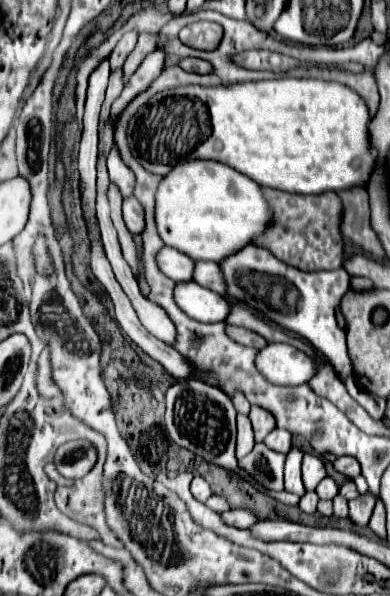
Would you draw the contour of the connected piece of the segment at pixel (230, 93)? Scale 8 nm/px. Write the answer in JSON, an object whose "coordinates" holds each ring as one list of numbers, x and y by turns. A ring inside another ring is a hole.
{"coordinates":[[282,77,282,79,270,79,270,81,244,81,244,83,232,83,232,85,218,85,218,87,202,87,202,85,182,85,174,87,162,93,156,93,132,119,128,125,128,137,130,137,130,151,140,161,140,165,154,173,154,175,168,175,178,163,186,159,210,159,220,161,232,169,236,169,242,175,248,175,252,181,256,181,262,187,272,187,288,193,320,193,320,191,340,191,354,185,364,185,364,179,368,177,370,165,372,165,372,147,368,139,368,119,370,113,364,105,364,101,352,93,350,87,342,87,340,83,332,81,320,81,320,79,294,79,294,77]]}

